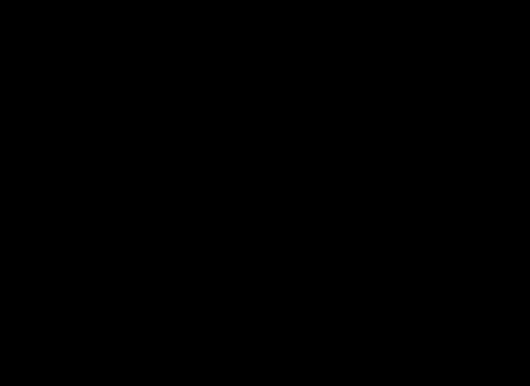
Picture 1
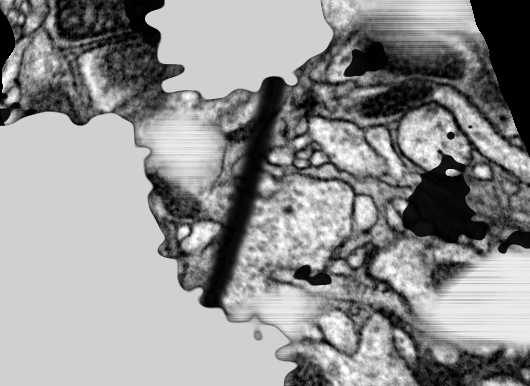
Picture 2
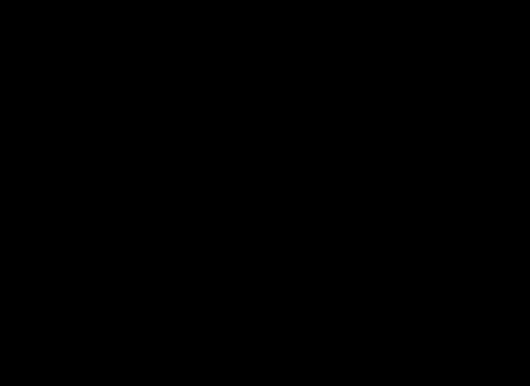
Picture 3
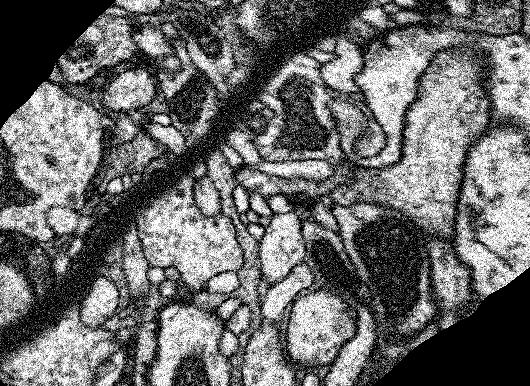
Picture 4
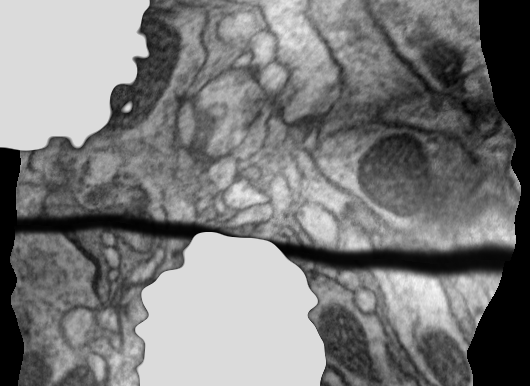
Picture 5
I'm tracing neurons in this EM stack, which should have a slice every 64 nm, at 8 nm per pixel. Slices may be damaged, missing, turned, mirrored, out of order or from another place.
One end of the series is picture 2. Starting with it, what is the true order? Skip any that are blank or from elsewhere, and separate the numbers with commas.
2, 4, 5

